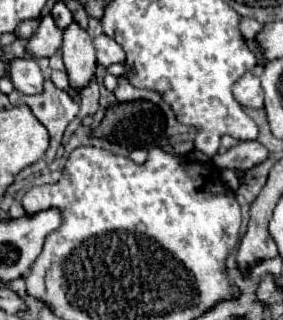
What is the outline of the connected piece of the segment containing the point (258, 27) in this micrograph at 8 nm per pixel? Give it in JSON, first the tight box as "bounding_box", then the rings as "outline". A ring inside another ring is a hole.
{"bounding_box":[241,17,263,41],"outline":[[[247,17],[241,21],[241,33],[245,35],[245,39],[253,41],[261,31],[263,31],[263,25],[261,25],[259,21],[255,21],[255,19],[247,19]]]}

